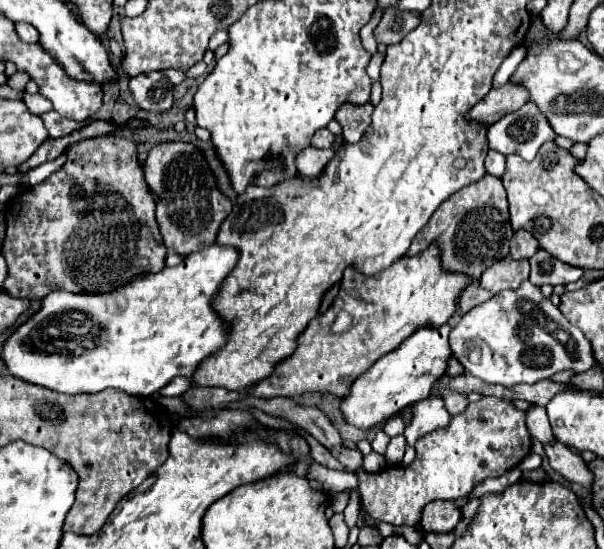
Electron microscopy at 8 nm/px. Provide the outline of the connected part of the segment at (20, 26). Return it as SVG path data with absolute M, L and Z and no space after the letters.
M15 23L15 31L17 31L17 35L19 35L21 41L25 41L25 43L37 43L39 35L37 35L35 27L31 27L27 23Z

